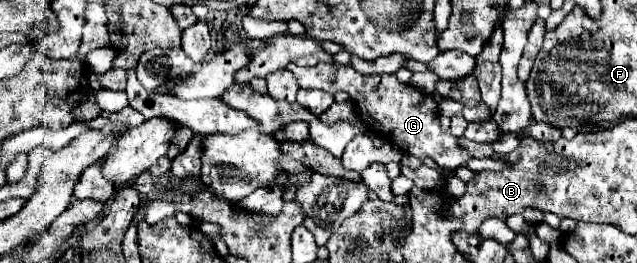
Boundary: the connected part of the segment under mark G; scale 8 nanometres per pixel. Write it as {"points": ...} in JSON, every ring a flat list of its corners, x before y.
{"points":[[317,63,313,67,299,67,289,65,293,71,299,87,303,89,321,89,327,93,345,91,359,107,363,123,375,131,377,135,385,137,385,141,397,145,409,155,415,155,419,159,431,157,437,161,439,167,457,169,459,165,467,165,471,155,459,147,457,137,453,137,449,131,439,129,439,115,437,115,437,103,433,95,423,93,415,89,413,85,401,83,395,75,361,75,351,65,337,65,337,63]]}

